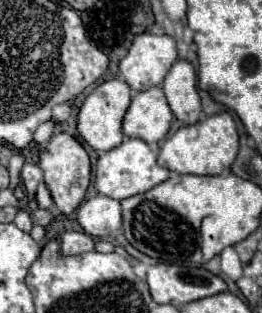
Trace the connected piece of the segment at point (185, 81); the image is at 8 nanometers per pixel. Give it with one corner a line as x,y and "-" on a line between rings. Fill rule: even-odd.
177,60
165,76
163,92
177,120
193,124
199,120
203,108
197,94
197,76
189,60

